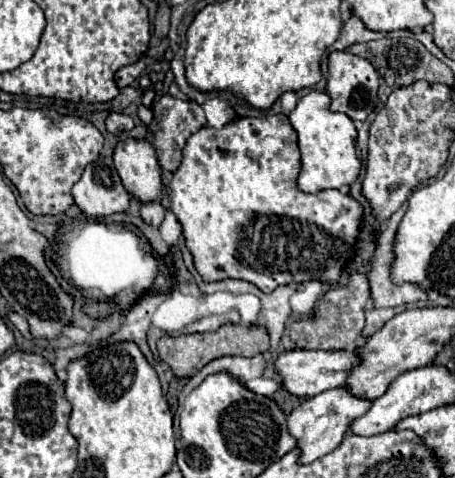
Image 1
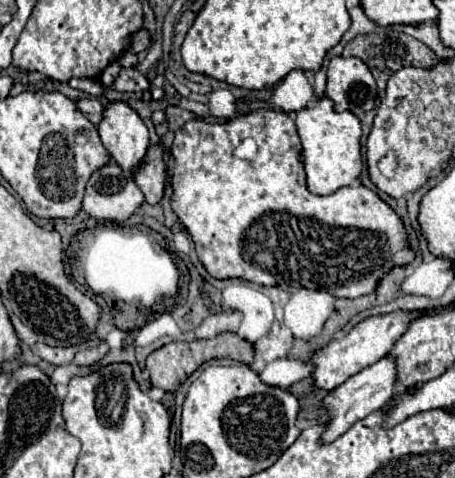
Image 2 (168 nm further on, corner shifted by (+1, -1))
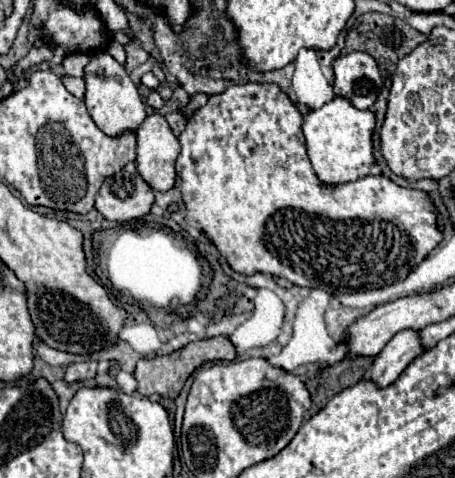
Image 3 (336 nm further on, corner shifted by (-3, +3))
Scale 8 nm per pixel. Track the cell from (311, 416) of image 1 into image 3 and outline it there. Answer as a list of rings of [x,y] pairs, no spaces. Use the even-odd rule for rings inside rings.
[[[410,328],[400,330],[386,344],[386,348],[376,356],[374,366],[372,366],[372,372],[370,372],[370,378],[380,388],[386,388],[422,352],[424,352],[424,346],[420,344],[420,332],[418,330],[410,330]]]

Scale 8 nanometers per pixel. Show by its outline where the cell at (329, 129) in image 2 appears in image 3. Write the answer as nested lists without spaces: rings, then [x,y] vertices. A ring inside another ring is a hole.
[[[334,98],[318,110],[310,110],[304,116],[304,136],[308,146],[308,156],[314,166],[316,176],[324,184],[346,184],[364,178],[374,166],[374,144],[372,134],[376,126],[376,116],[372,110],[358,110],[350,100]]]

